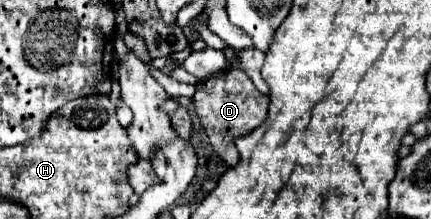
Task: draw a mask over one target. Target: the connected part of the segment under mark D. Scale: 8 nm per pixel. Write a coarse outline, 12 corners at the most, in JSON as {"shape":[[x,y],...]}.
{"shape":[[263,52],[197,84],[195,112],[219,158],[267,118]]}

